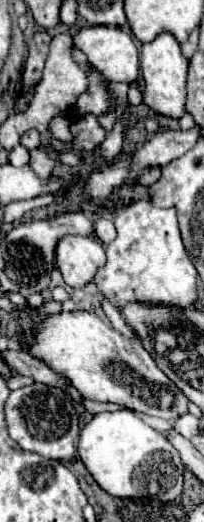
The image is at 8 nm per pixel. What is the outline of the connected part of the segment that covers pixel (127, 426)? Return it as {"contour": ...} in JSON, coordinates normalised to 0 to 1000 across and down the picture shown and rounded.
{"contour":[[[632,784],[466,795],[397,826],[387,875],[485,933],[554,952],[750,952],[828,964],[887,948],[907,895],[868,860]]]}

